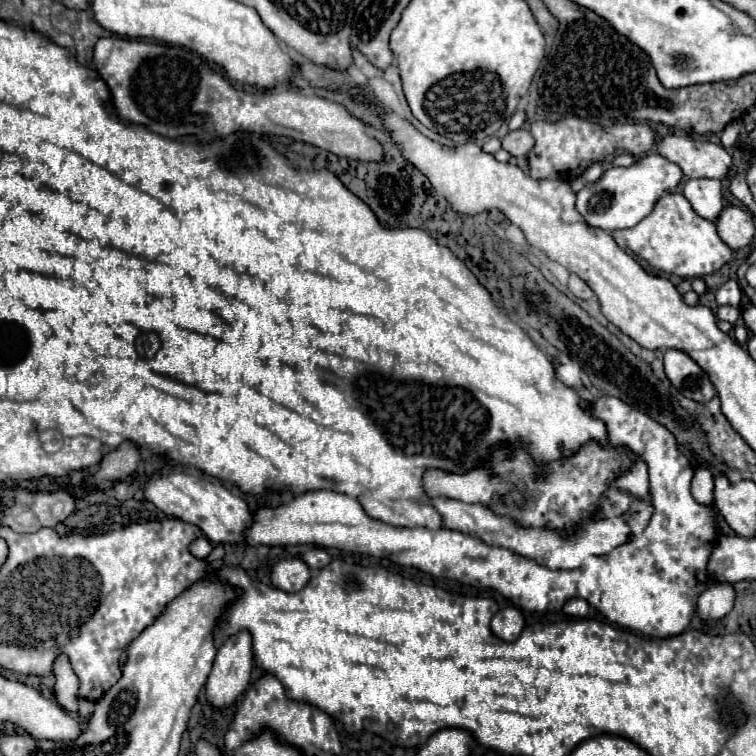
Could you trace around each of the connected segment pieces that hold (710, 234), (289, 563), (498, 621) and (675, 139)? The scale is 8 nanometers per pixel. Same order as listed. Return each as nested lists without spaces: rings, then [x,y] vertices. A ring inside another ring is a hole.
[[[667,194],[659,204],[655,204],[655,212],[643,218],[637,226],[627,230],[613,230],[611,236],[623,250],[631,250],[639,258],[643,258],[651,268],[661,270],[671,276],[679,276],[683,280],[703,278],[721,270],[729,260],[733,250],[719,238],[717,228],[695,214],[689,200],[683,194]]]
[[[299,558],[279,560],[271,568],[271,584],[283,592],[299,592],[309,580],[309,568]]]
[[[503,608],[499,610],[491,620],[491,632],[501,638],[503,642],[515,642],[523,630],[525,622],[519,610],[515,608]]]
[[[677,134],[663,136],[657,154],[675,162],[687,178],[723,178],[731,166],[731,156],[721,144]]]

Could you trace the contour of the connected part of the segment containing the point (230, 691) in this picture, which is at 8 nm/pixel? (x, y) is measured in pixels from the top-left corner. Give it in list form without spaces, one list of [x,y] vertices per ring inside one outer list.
[[[239,632],[235,636],[227,636],[217,650],[217,656],[213,660],[213,670],[211,670],[211,674],[207,678],[207,684],[205,684],[207,704],[215,710],[231,708],[237,702],[237,698],[247,690],[251,670],[253,670],[253,652],[251,652],[249,632]]]

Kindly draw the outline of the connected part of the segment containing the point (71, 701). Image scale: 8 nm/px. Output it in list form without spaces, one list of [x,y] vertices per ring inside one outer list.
[[[59,656],[59,660],[55,662],[55,698],[57,702],[67,710],[67,712],[77,712],[77,688],[79,688],[79,680],[75,676],[75,672],[71,670],[69,662],[65,656]]]

